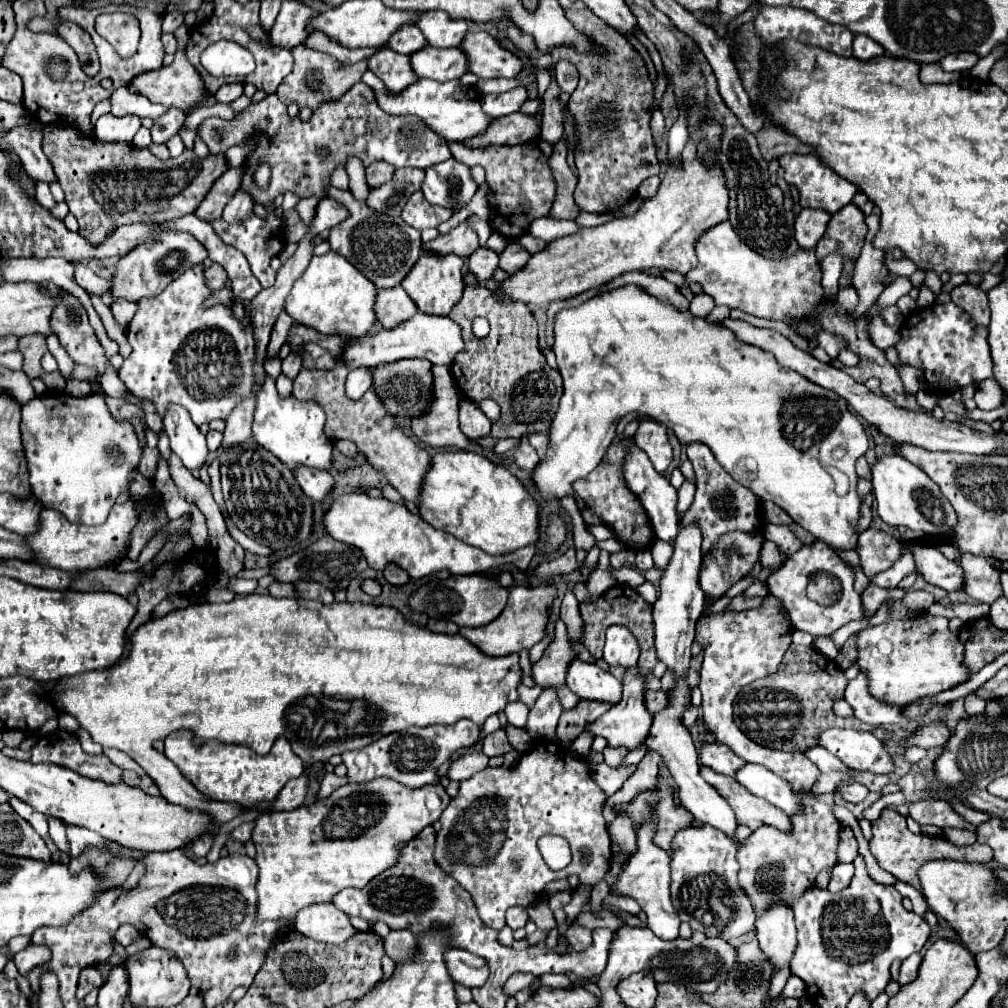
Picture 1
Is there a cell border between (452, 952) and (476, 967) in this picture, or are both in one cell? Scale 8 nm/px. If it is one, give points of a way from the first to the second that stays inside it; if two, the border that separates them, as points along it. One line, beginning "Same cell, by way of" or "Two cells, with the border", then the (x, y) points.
Same cell, by way of (476, 966)

